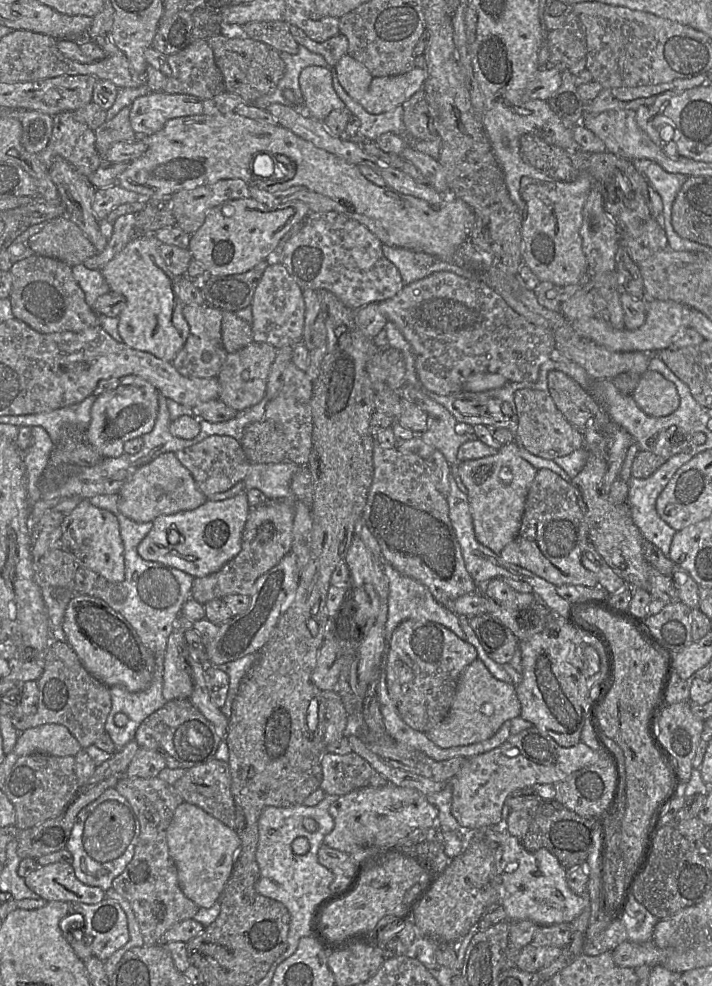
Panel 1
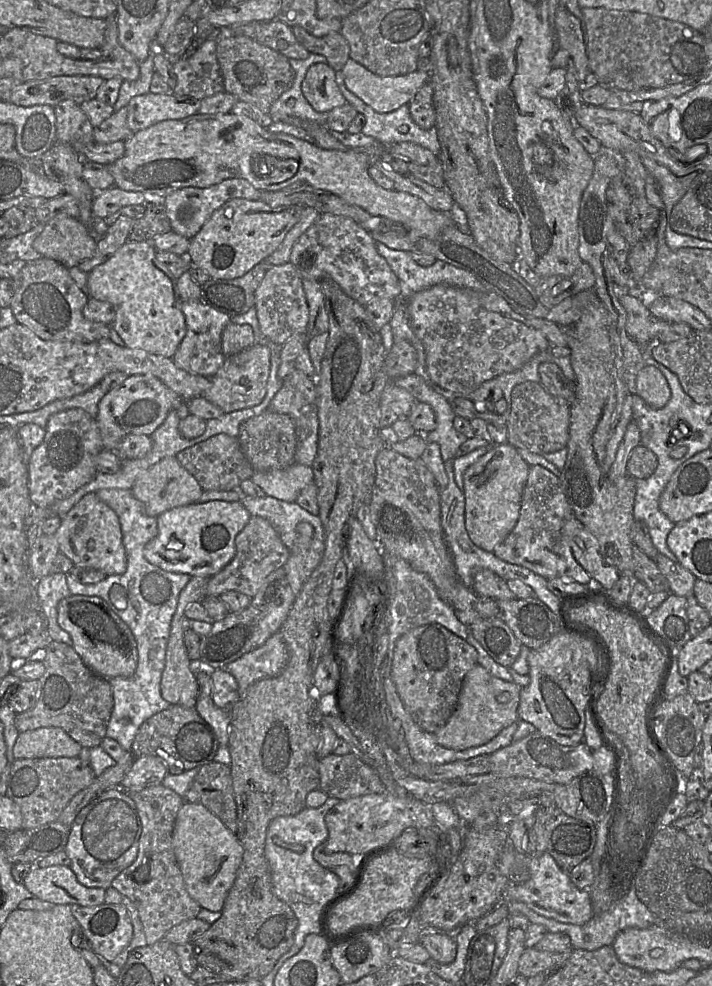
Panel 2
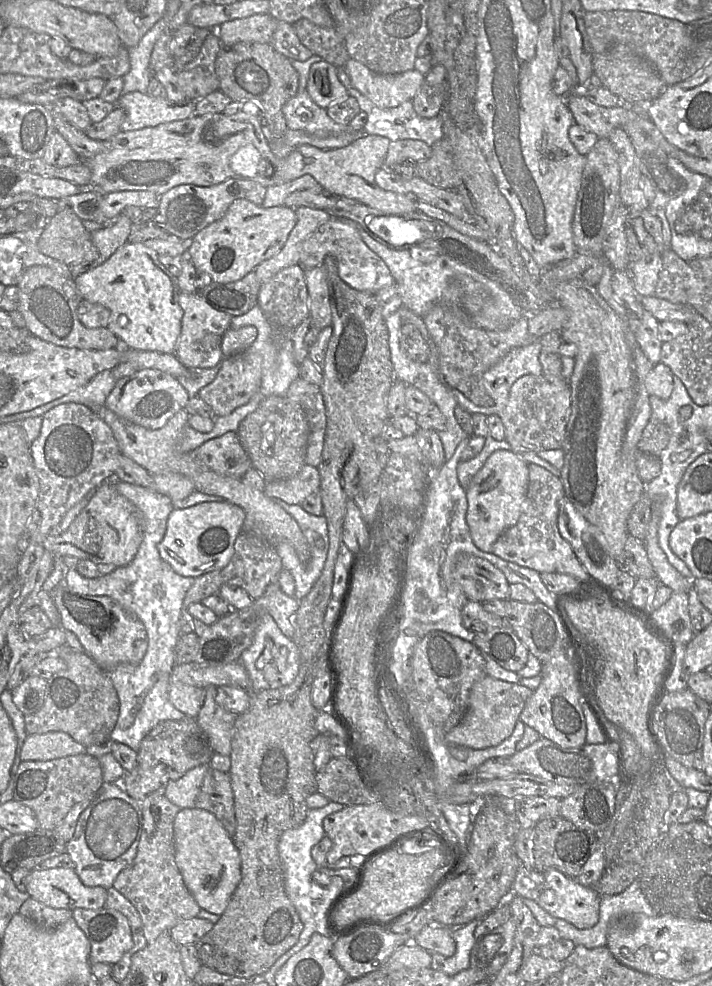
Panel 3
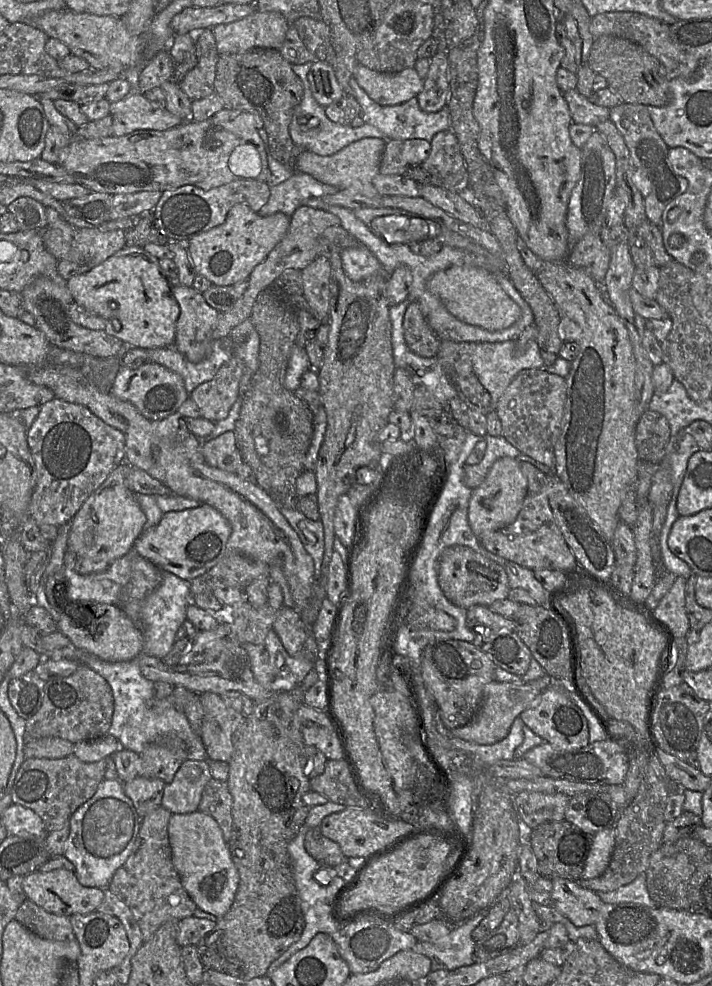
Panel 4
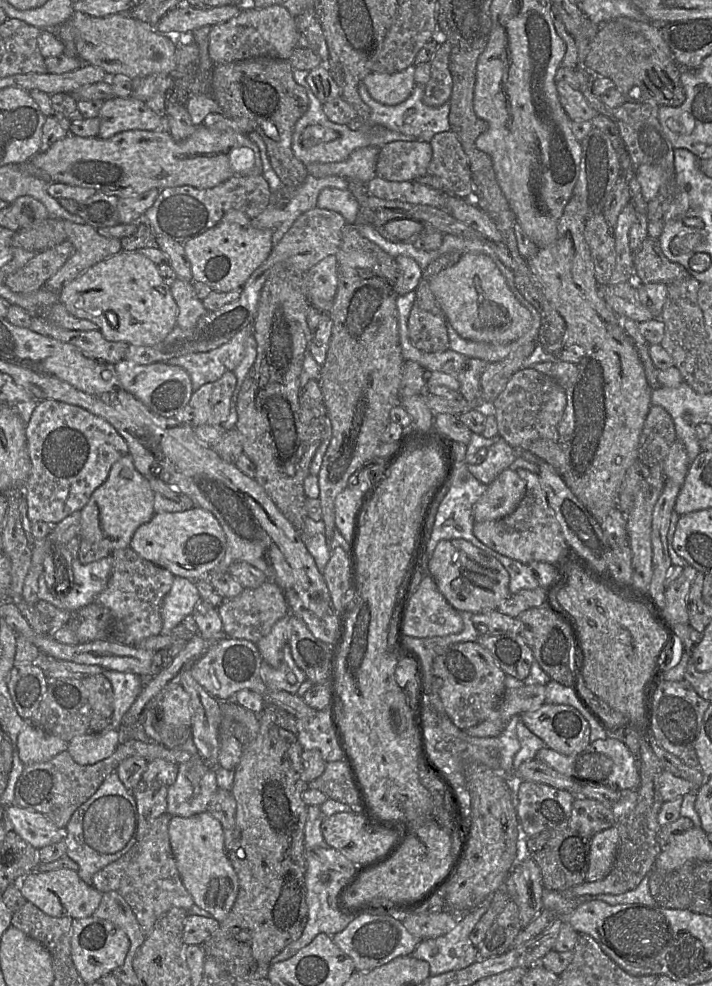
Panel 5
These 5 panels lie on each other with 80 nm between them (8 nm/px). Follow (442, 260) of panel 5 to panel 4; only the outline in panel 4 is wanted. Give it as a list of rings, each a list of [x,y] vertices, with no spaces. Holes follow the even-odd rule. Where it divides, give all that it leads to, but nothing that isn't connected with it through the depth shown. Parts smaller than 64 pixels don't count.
[[[410,302],[403,319],[404,339],[408,348],[421,357],[435,357],[440,339],[429,326],[420,306]]]

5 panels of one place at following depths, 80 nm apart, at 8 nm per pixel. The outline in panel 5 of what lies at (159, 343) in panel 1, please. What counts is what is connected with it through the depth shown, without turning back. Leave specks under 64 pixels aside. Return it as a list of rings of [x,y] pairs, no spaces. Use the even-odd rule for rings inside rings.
[[[140,251],[112,255],[79,275],[59,293],[59,302],[75,317],[97,324],[110,341],[154,345],[166,338],[177,323],[178,305],[159,267]]]

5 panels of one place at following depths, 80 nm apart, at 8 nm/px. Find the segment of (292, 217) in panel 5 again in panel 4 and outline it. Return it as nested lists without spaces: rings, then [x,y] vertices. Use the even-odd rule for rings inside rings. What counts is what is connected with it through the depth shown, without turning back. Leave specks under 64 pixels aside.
[[[294,172],[286,181],[271,186],[270,197],[258,213],[266,217],[282,212],[291,218],[294,212],[305,206],[310,199],[338,191],[338,188],[324,184],[309,174]]]

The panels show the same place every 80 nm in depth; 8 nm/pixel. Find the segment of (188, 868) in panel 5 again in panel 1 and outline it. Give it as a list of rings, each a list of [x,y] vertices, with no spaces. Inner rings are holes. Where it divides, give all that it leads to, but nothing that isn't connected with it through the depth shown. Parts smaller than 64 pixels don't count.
[[[183,801],[176,808],[168,827],[167,843],[184,895],[199,908],[211,908],[222,895],[240,849],[236,830],[198,806]]]

